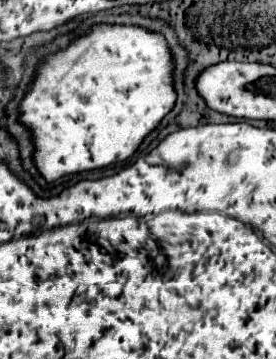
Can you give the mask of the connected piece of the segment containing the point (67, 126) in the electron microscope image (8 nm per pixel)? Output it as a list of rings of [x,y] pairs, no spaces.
[[[95,25],[87,35],[73,41],[69,49],[49,57],[31,91],[21,101],[19,117],[33,133],[35,161],[41,173],[53,181],[67,173],[81,173],[125,161],[175,105],[177,97],[171,71],[173,61],[165,37],[127,25]]]

